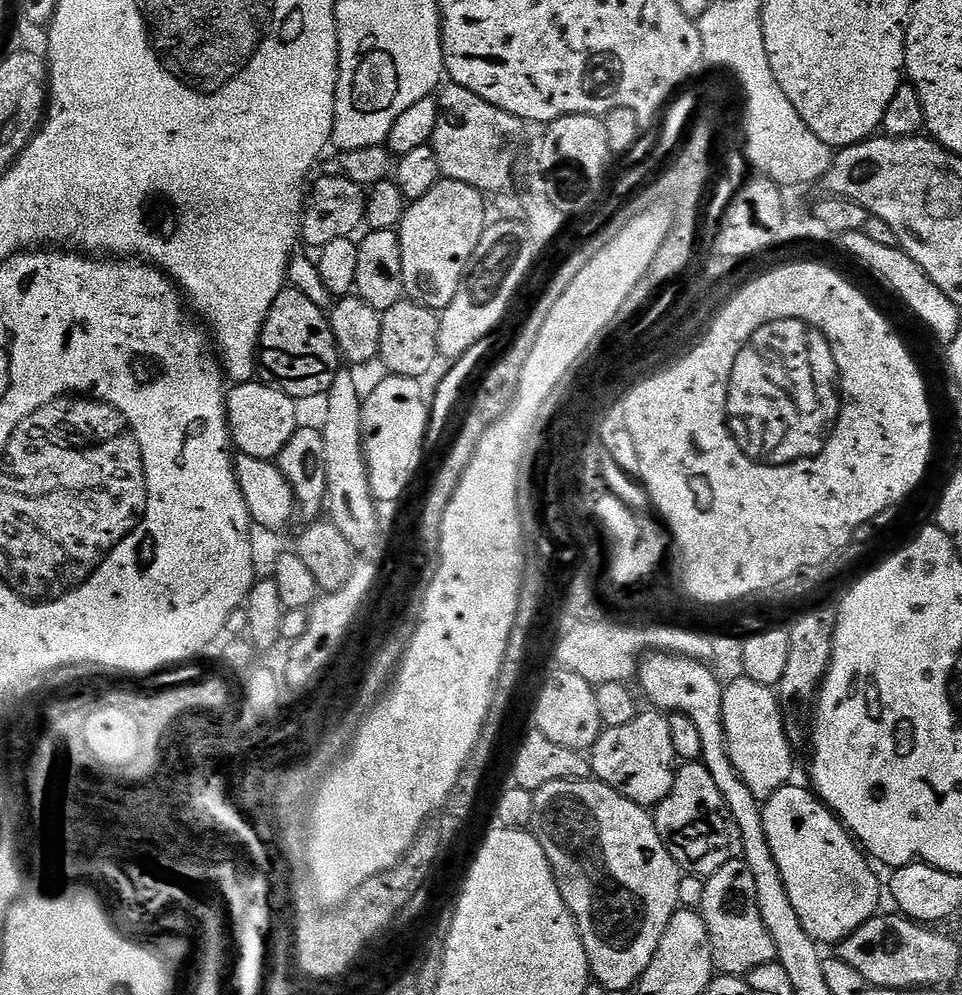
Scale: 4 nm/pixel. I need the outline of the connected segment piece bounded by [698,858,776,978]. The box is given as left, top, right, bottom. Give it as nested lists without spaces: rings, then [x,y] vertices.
[[[728,858],[717,863],[720,865],[709,876],[706,876],[702,902],[698,911],[706,922],[713,965],[721,973],[744,978],[756,968],[757,964],[776,959],[776,947],[774,938],[770,938],[770,930],[766,930],[766,922],[762,920],[759,910],[748,910],[744,916],[736,912],[730,914],[726,910],[724,900],[728,900],[728,880],[732,880],[734,874],[740,874],[742,870],[750,874],[750,866],[743,858],[732,859]]]

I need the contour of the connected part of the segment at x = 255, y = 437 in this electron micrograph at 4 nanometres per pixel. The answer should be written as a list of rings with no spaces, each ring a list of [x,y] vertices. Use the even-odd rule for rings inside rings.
[[[263,382],[235,385],[227,393],[226,407],[228,435],[235,451],[242,456],[275,461],[298,427],[297,401],[293,400],[291,396],[287,396],[281,388],[274,388]]]

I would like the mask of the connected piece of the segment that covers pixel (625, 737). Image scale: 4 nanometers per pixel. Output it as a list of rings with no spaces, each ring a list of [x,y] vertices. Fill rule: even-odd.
[[[641,711],[622,726],[604,728],[596,739],[596,745],[590,749],[591,775],[646,809],[660,804],[664,795],[672,789],[678,767],[668,716],[651,711]]]

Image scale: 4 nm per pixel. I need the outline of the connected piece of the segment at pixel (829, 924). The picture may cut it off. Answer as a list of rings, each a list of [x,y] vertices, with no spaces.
[[[789,782],[767,797],[762,809],[766,838],[782,874],[782,882],[786,882],[786,894],[790,894],[790,902],[794,902],[794,910],[798,910],[798,918],[802,918],[802,926],[812,935],[813,940],[824,946],[835,945],[856,925],[864,924],[871,916],[877,915],[880,880],[875,870],[868,865],[869,857],[862,851],[853,834],[844,827],[840,817],[811,787],[799,788],[796,782]]]

